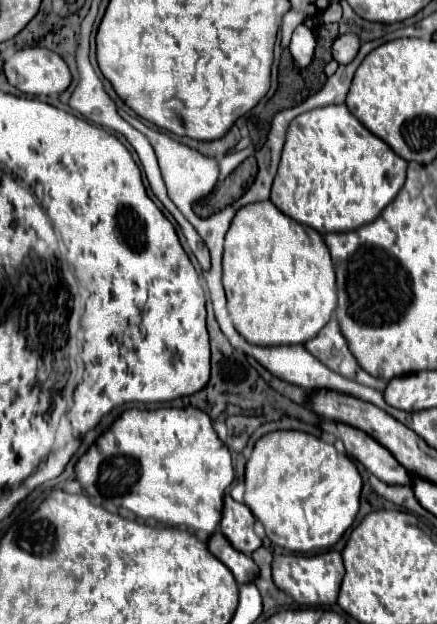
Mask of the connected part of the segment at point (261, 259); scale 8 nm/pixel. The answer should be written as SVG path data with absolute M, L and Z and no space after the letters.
M255 202L237 212L225 236L223 252L223 286L227 292L227 306L235 330L253 344L305 344L331 320L337 308L335 268L329 248L319 232L297 220L285 216L273 202Z

